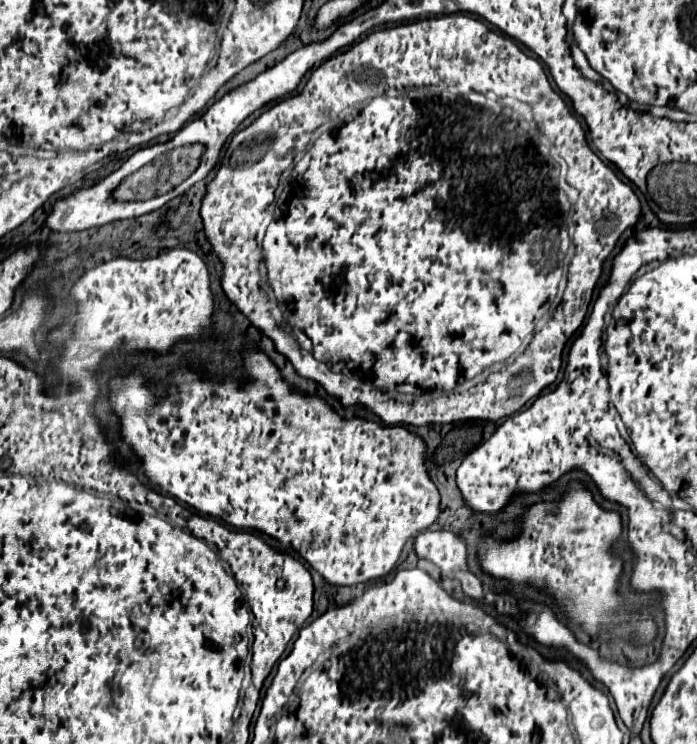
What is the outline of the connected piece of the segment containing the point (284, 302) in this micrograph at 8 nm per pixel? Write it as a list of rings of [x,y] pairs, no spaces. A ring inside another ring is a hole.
[[[465,14],[424,15],[424,17],[416,17],[418,21],[414,21],[416,19],[406,19],[408,23],[397,21],[394,23],[394,27],[378,28],[372,31],[374,33],[368,33],[370,35],[366,35],[362,41],[354,43],[344,53],[338,53],[338,55],[326,59],[312,73],[312,77],[308,79],[308,83],[300,95],[282,99],[280,103],[276,103],[274,107],[264,111],[250,127],[238,131],[232,137],[230,145],[226,147],[226,155],[220,163],[216,177],[206,187],[206,195],[204,195],[202,207],[200,207],[200,217],[204,223],[206,239],[210,241],[210,245],[214,247],[214,253],[218,255],[218,259],[222,263],[222,289],[228,295],[228,299],[250,319],[250,323],[254,327],[258,327],[266,337],[270,337],[274,341],[276,351],[282,353],[294,365],[294,369],[300,377],[312,379],[318,385],[322,385],[326,389],[326,393],[336,397],[346,409],[354,407],[354,405],[364,407],[366,411],[378,415],[384,425],[422,427],[422,425],[458,423],[458,421],[468,421],[468,419],[498,421],[502,417],[514,415],[532,397],[538,397],[558,377],[566,341],[584,323],[584,317],[588,313],[588,303],[592,299],[592,291],[602,279],[604,261],[614,251],[620,235],[628,227],[634,227],[638,221],[638,215],[640,215],[640,201],[638,201],[636,193],[628,185],[624,185],[616,177],[616,173],[612,169],[608,169],[608,165],[604,161],[600,161],[600,157],[596,153],[592,153],[592,149],[588,147],[585,131],[577,116],[567,103],[564,103],[567,101],[562,94],[556,92],[554,82],[550,81],[552,76],[548,65],[536,53],[532,53],[524,45],[524,41],[514,39],[514,37],[510,39],[510,35],[506,35],[502,29],[488,23],[480,15]],[[472,89],[486,91],[486,93],[476,93]],[[388,93],[392,93],[394,97],[386,97],[386,101],[380,103],[378,97],[384,97]],[[526,99],[542,99],[542,101],[536,101],[534,109],[532,109],[532,105],[528,105],[530,101],[526,101]],[[322,125],[328,125],[328,131],[320,133],[320,137],[314,139],[314,133],[318,129],[322,129]],[[296,155],[302,155],[302,159],[298,163],[294,163],[294,179],[288,179],[288,183],[284,183],[284,189],[274,203],[274,213],[272,213],[272,221],[270,221],[266,218],[268,215],[264,211],[276,197],[276,189],[280,185],[278,180],[280,175],[286,171],[286,167],[292,163],[292,159],[296,159]],[[560,164],[568,164],[568,183],[580,191],[580,197],[576,203],[576,233],[574,233],[576,255],[574,255],[574,261],[570,261],[570,273],[568,273],[564,301],[554,309],[554,313],[552,313],[550,321],[544,325],[544,329],[534,333],[536,323],[550,311],[550,305],[556,297],[556,287],[564,273],[564,257],[566,257],[571,244],[568,225],[566,225],[570,201],[568,201],[566,191],[560,185],[560,181],[566,183],[564,169]],[[260,259],[264,259],[264,263],[266,263],[268,285],[272,287],[272,291],[278,299],[278,307],[282,309],[282,317],[292,327],[292,333],[296,335],[296,339],[290,333],[286,333],[284,329],[278,329],[276,321],[270,317],[270,311],[266,309],[268,295],[260,287],[260,273],[258,273]],[[550,269],[554,269],[552,275],[548,273]],[[530,335],[532,335],[532,341],[528,345],[524,345],[524,341]],[[492,365],[504,365],[504,369],[490,373],[484,383],[478,383],[464,393],[454,391],[464,379],[472,379],[482,369],[492,367]]]

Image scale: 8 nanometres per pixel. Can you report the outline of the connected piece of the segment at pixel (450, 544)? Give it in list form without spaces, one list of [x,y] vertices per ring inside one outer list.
[[[424,531],[416,537],[416,553],[436,563],[444,575],[461,584],[465,595],[479,600],[483,596],[482,581],[468,569],[466,541],[454,531]]]

